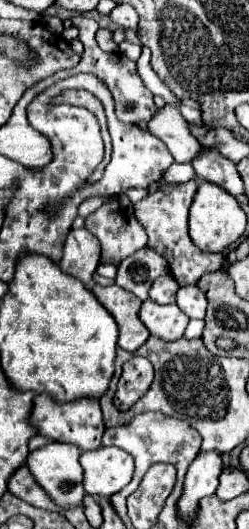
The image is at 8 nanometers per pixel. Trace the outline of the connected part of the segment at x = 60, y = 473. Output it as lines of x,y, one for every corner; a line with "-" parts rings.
50,442
43,448
29,453
26,463
29,471
34,476
38,484
47,496
61,508
61,510
71,510
71,508
83,508
83,470
79,464
79,454
81,450
73,444
61,444
61,442

